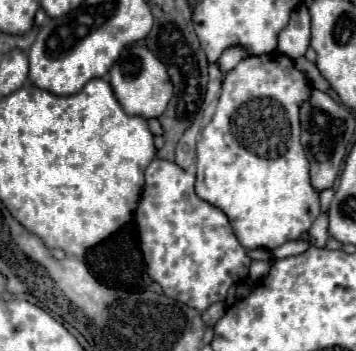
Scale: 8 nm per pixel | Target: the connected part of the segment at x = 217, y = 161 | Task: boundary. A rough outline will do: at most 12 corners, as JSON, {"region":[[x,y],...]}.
{"region":[[280,52],[224,76],[196,194],[248,250],[320,214],[308,78]]}

